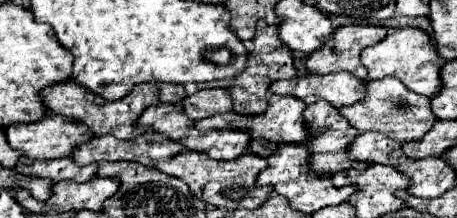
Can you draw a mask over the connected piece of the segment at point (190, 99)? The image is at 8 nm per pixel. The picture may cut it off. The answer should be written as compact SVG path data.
M224 88L198 90L182 100L182 112L192 120L214 116L218 112L230 112L230 110L232 110L232 100Z

